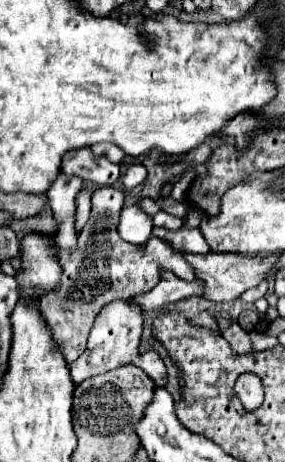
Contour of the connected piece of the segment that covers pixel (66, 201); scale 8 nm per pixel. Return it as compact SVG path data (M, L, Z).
M60 173L48 191L48 203L54 211L54 217L60 221L60 227L56 231L58 245L76 245L78 241L74 231L74 213L76 213L76 193L80 191L80 187L82 179Z

